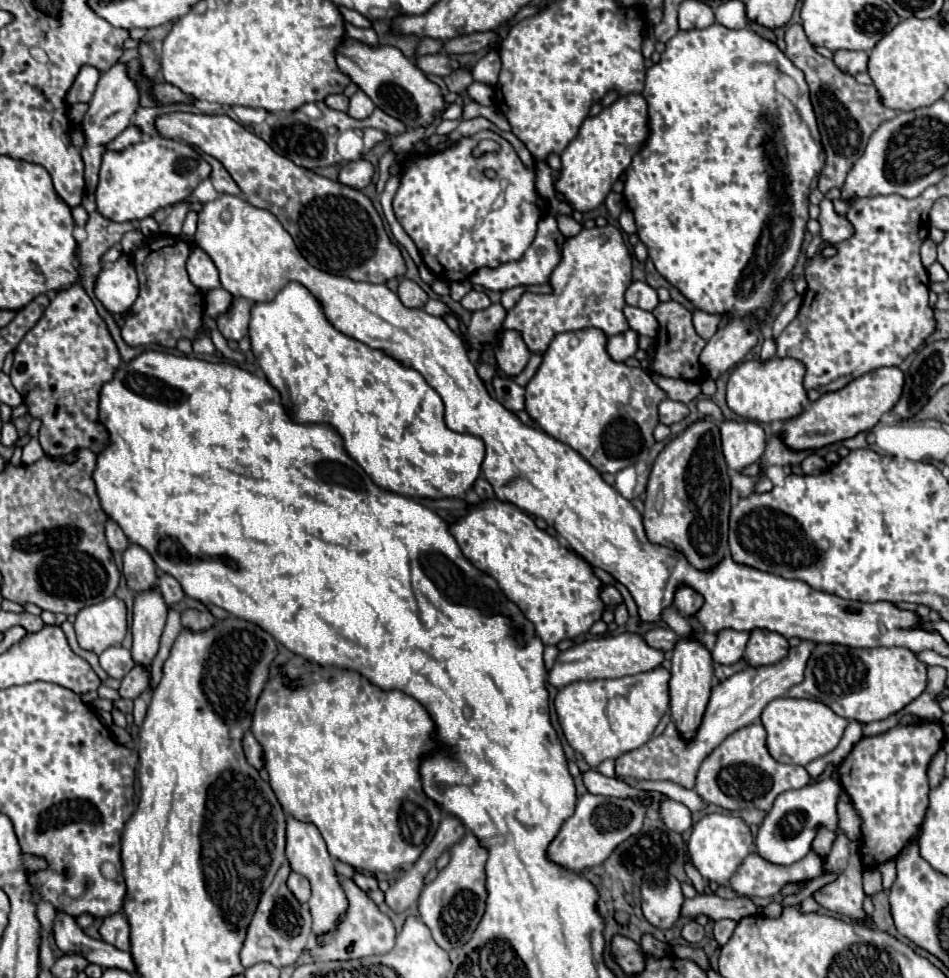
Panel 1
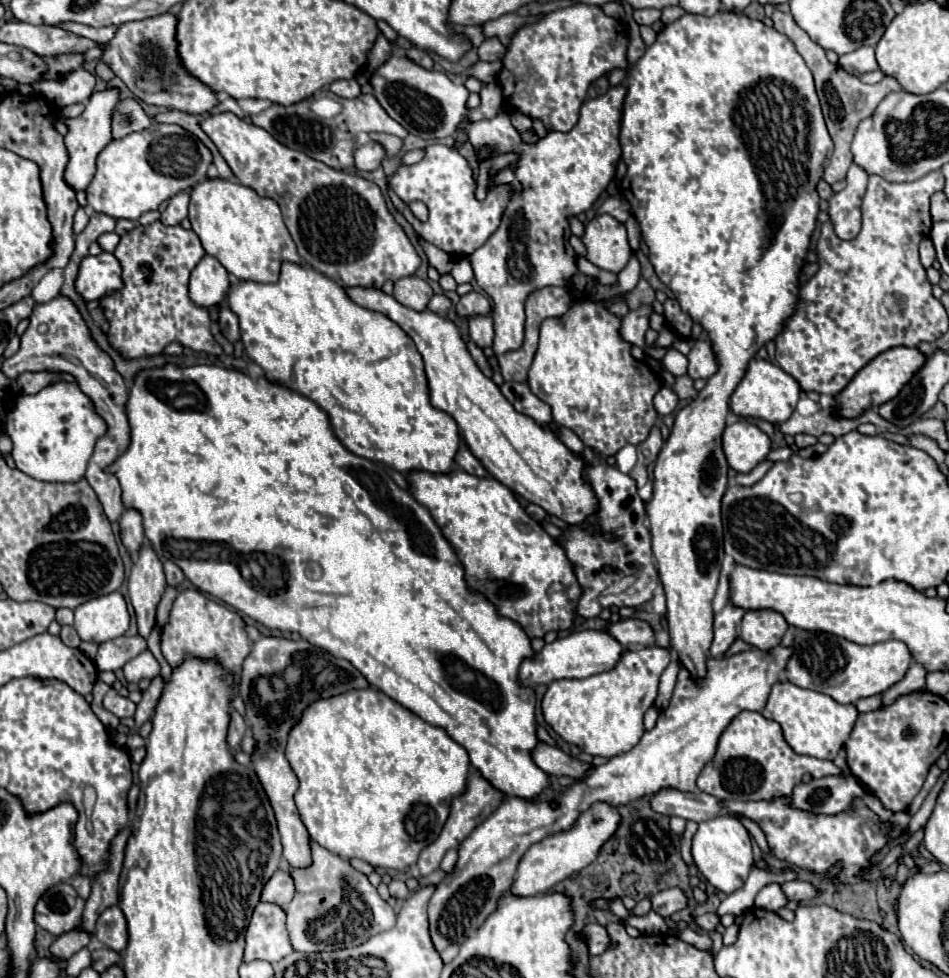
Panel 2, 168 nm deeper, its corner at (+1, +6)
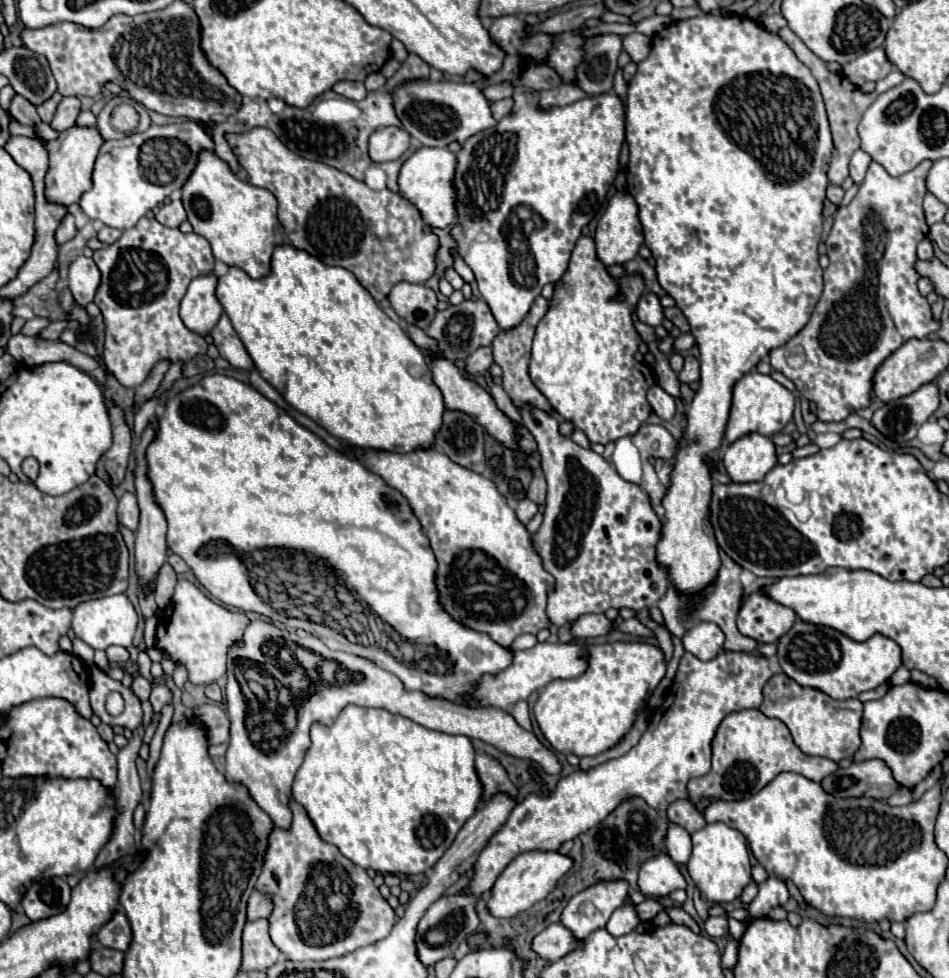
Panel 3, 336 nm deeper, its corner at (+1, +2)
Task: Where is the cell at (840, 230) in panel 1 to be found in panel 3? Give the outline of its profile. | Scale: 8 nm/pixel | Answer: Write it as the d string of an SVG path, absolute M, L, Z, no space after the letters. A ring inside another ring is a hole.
M857 149L851 157L851 163L849 163L849 175L855 183L861 183L861 179L865 177L865 171L871 163L871 157L863 151L863 149Z

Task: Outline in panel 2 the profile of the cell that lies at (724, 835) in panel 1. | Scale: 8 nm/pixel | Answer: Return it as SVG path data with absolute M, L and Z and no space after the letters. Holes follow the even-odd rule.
M719 815L699 823L699 829L693 837L693 861L705 879L723 893L733 893L741 889L747 881L747 875L753 867L753 851L751 851L751 835L741 825L739 819L731 815Z

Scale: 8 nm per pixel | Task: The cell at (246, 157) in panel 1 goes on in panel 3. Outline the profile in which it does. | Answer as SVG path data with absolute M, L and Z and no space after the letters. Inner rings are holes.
M255 127L253 131L241 135L227 135L227 141L233 145L243 169L249 175L249 181L257 187L269 189L277 195L279 201L279 221L285 229L285 235L291 245L305 249L327 265L339 265L355 273L359 283L373 295L375 301L381 301L389 295L391 287L399 281L425 283L437 269L435 255L439 249L439 239L435 233L425 229L421 211L399 193L389 189L373 191L363 181L353 179L351 175L329 167L321 161L309 161L289 151L273 131L265 127Z

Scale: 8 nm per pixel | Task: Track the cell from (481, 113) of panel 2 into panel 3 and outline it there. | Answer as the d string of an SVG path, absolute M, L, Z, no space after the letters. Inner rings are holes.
M511 99L493 101L491 109L493 109L493 115L495 115L495 119L503 119L503 117L505 117L505 115L511 111L511 105L513 105L513 101L511 101Z

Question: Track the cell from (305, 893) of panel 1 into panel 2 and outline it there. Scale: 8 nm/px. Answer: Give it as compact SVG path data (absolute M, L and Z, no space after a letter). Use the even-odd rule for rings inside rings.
M279 867L275 871L275 875L263 887L261 901L269 901L269 903L277 903L277 905L285 907L287 903L291 903L293 895L295 895L295 881L293 881L289 869Z

